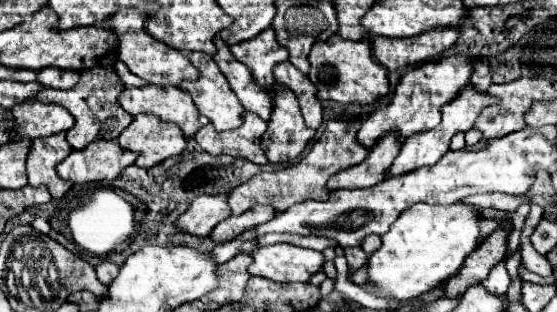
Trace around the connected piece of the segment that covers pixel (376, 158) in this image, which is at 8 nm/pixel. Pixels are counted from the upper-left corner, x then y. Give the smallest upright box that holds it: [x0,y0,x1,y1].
[326,133,400,191]

